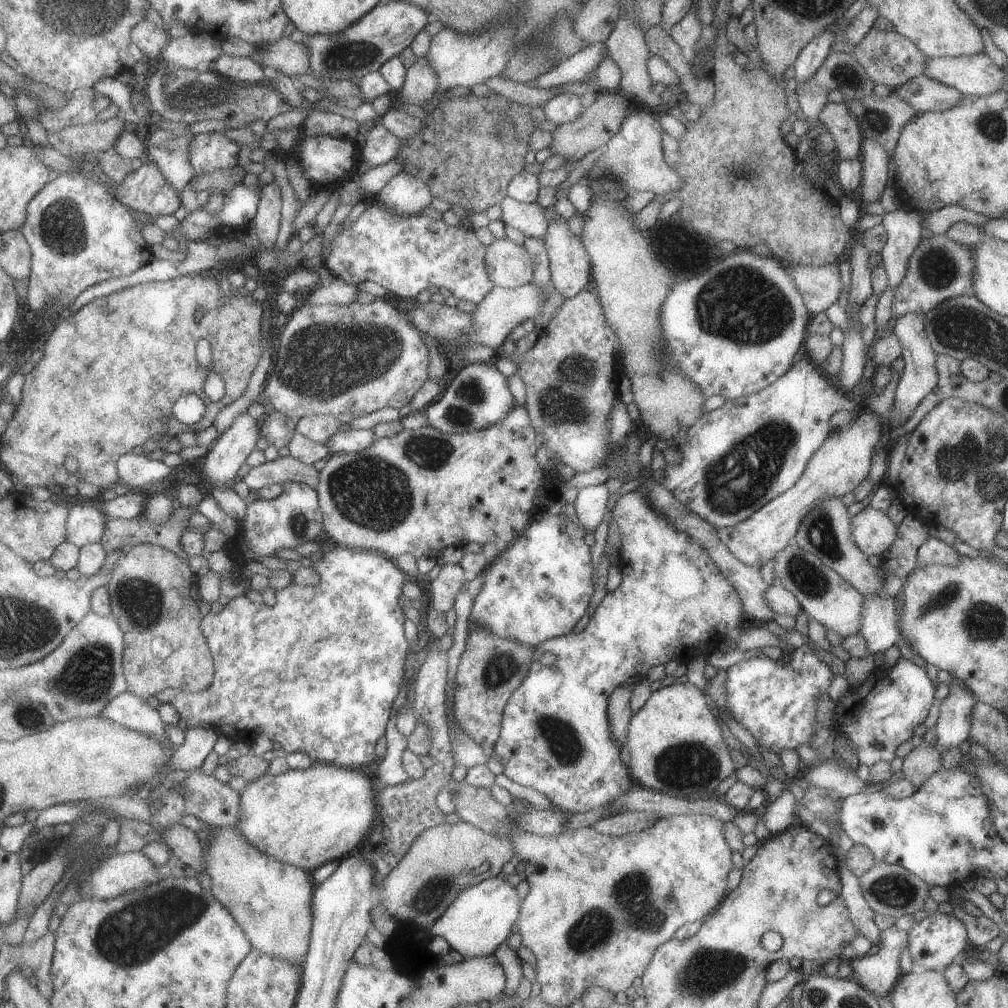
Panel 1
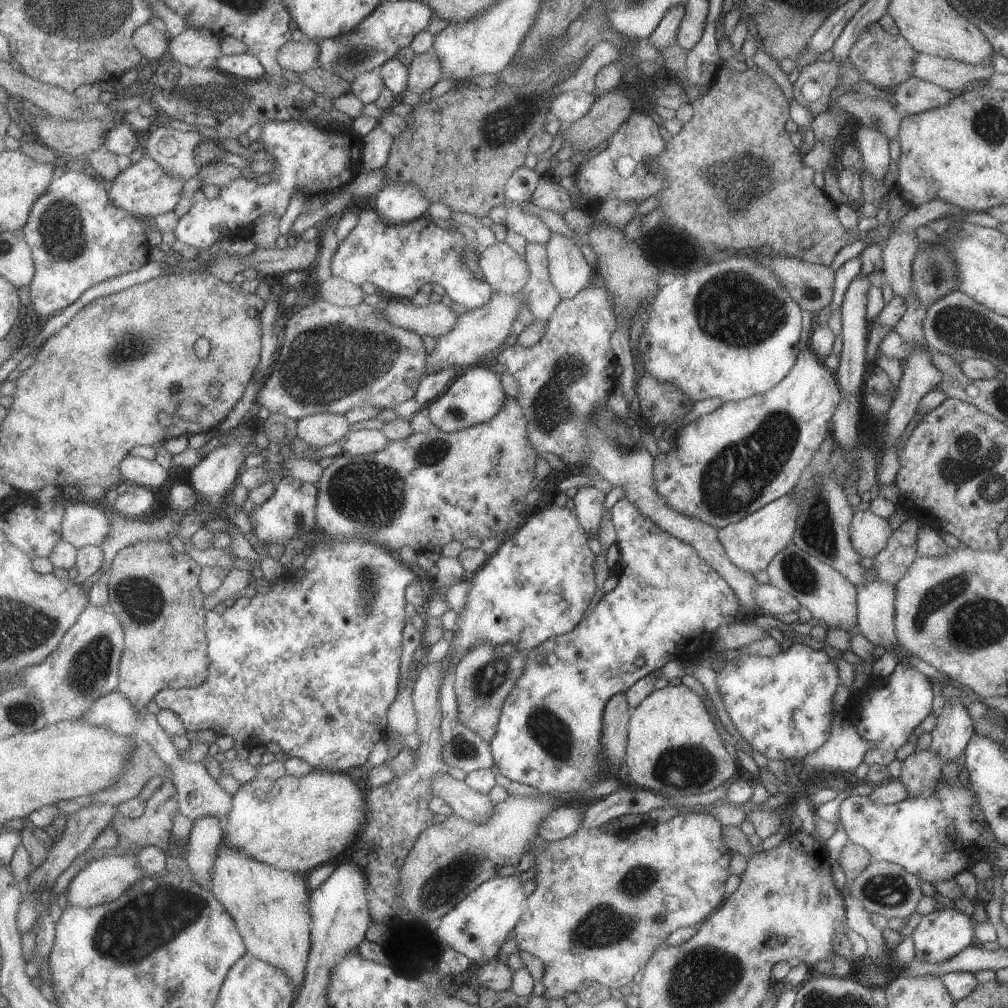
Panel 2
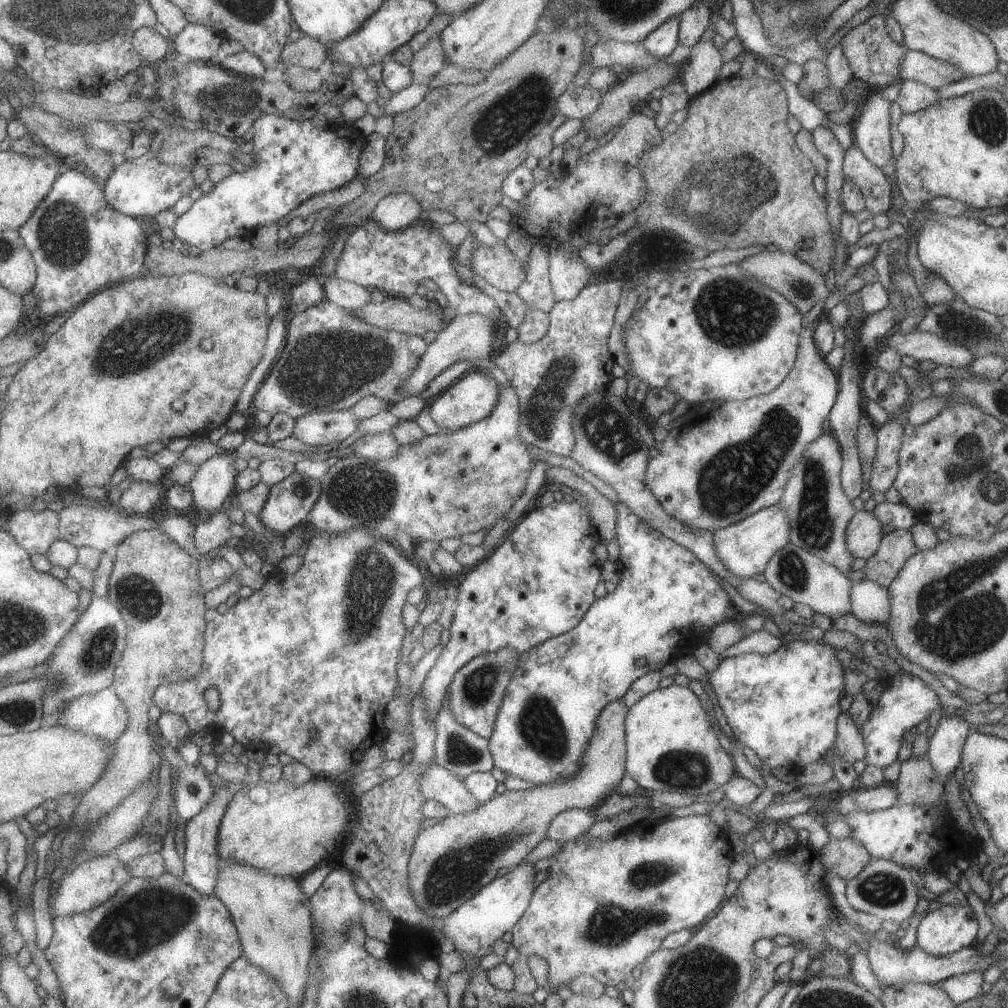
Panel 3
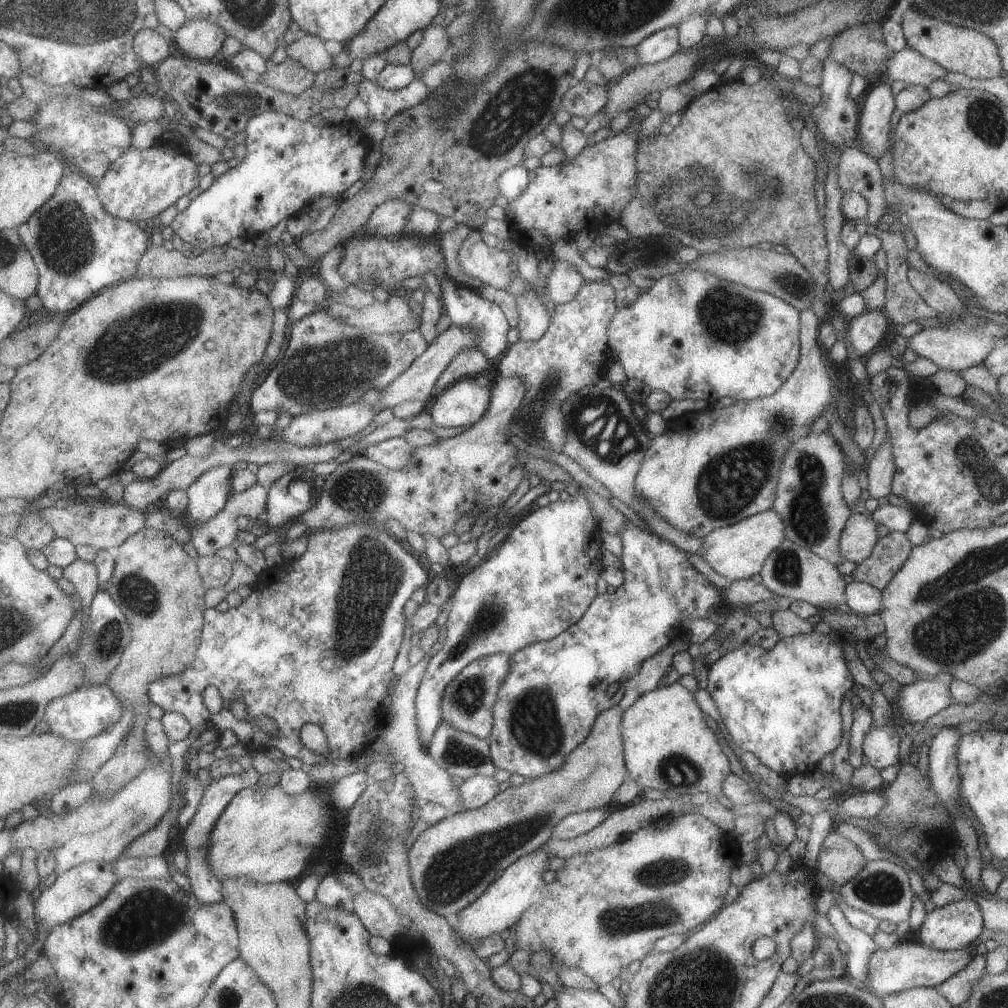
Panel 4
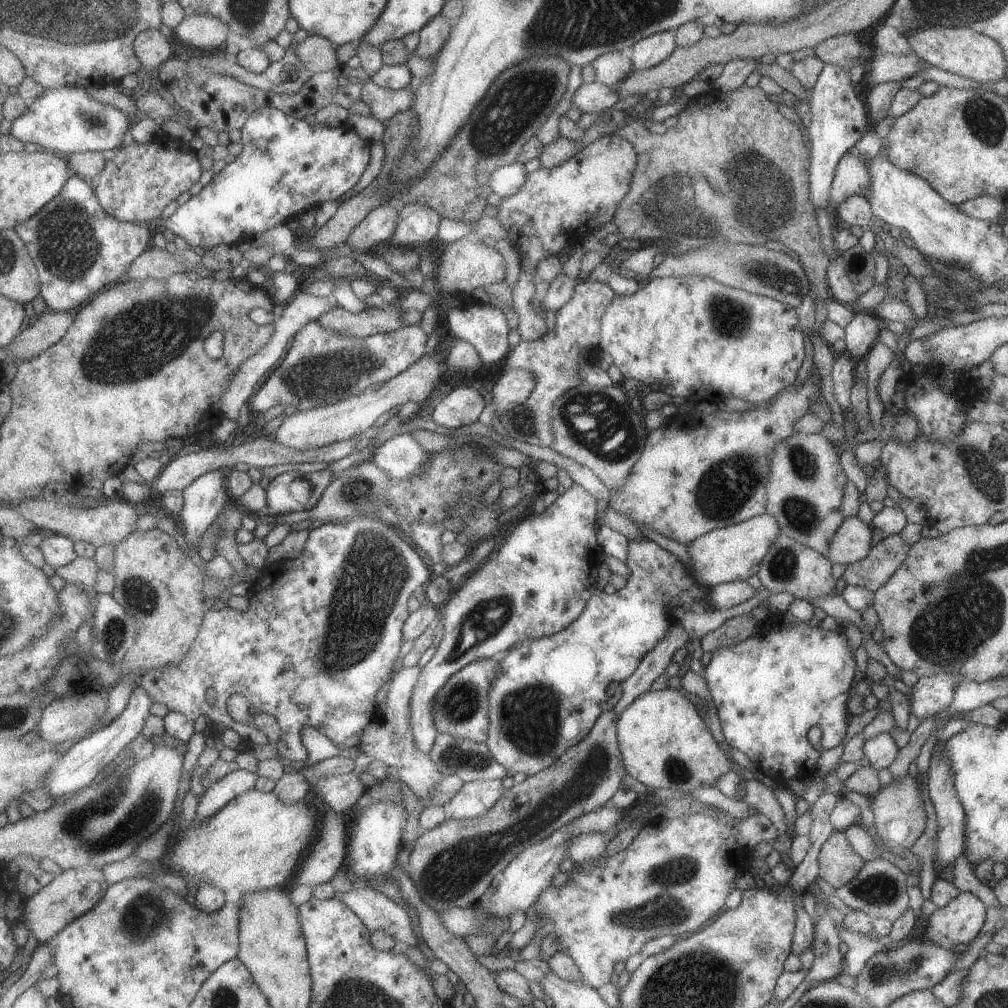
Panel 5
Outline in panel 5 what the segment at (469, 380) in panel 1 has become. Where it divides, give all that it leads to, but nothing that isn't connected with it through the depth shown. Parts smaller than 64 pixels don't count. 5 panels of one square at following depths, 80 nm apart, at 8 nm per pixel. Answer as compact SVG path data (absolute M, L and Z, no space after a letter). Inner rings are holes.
M477 386L454 387L449 396L435 408L432 419L437 425L457 429L478 421L484 406Z

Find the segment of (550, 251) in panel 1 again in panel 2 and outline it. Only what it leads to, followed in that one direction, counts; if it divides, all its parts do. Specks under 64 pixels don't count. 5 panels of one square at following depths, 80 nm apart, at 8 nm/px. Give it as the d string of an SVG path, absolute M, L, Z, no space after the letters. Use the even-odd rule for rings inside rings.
M550 233L544 247L550 281L562 299L570 299L594 281L595 268L583 256L580 246L560 233Z

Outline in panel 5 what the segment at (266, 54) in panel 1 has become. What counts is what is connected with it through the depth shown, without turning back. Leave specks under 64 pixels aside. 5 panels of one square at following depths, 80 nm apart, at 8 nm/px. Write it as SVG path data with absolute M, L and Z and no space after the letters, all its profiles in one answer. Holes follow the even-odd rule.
M308 35L296 44L295 54L311 73L328 72L341 66L335 44L320 35Z

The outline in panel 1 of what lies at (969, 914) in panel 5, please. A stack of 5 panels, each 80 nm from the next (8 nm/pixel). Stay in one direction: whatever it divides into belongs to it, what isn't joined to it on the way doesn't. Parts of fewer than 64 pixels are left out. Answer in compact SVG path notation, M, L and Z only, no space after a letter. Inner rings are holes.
M933 912L906 931L906 947L915 970L941 971L969 949L963 923L954 915Z

